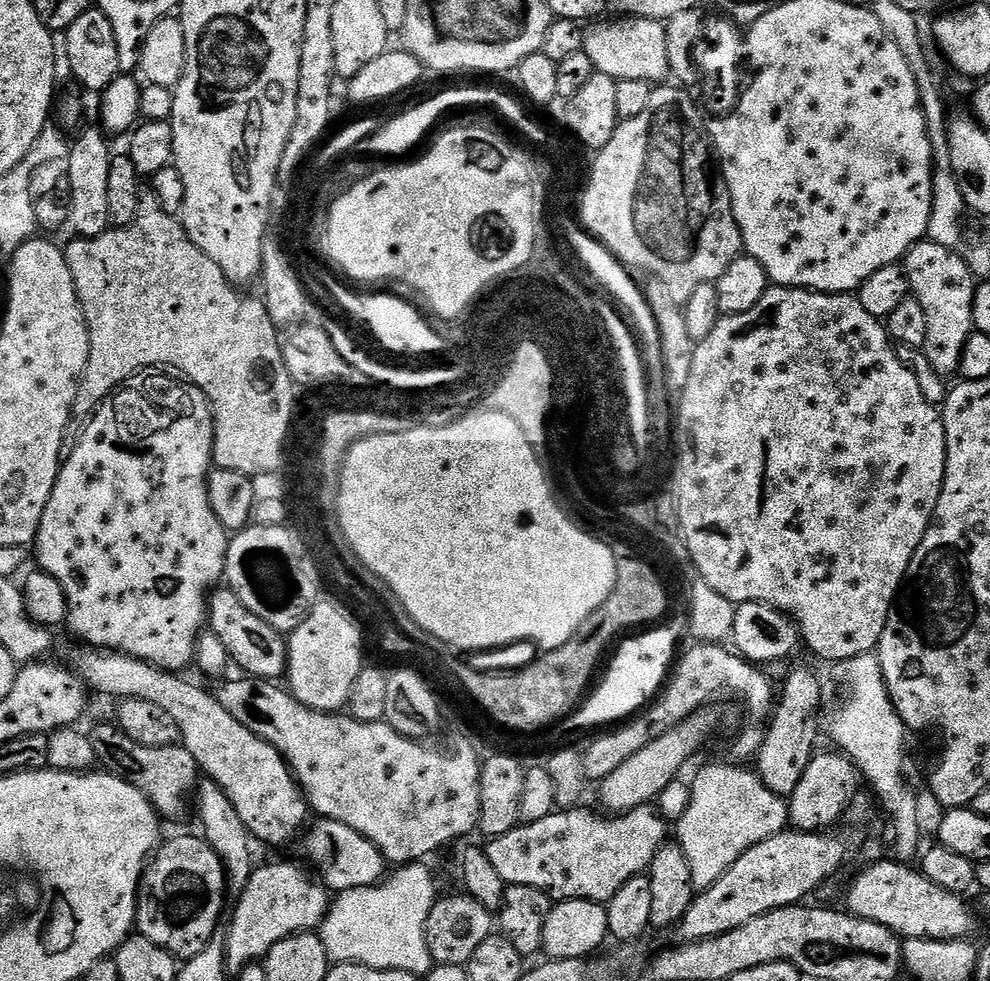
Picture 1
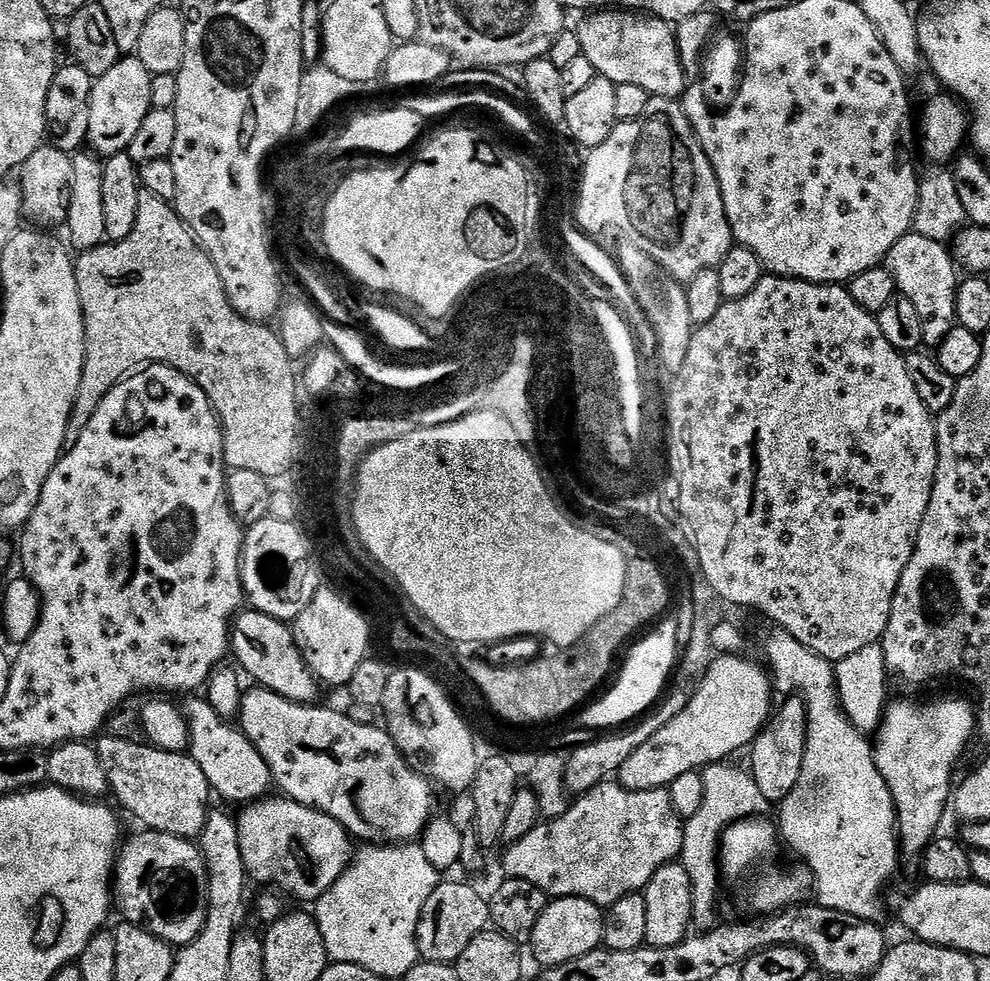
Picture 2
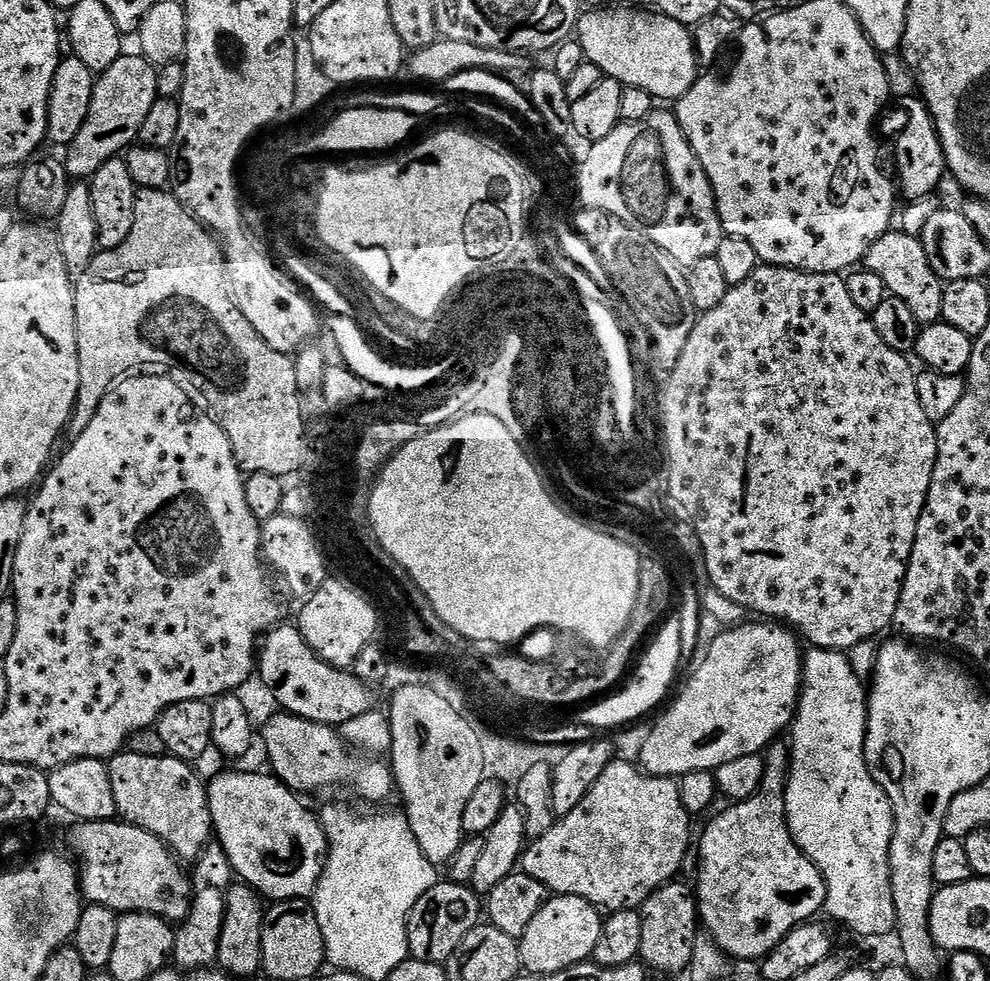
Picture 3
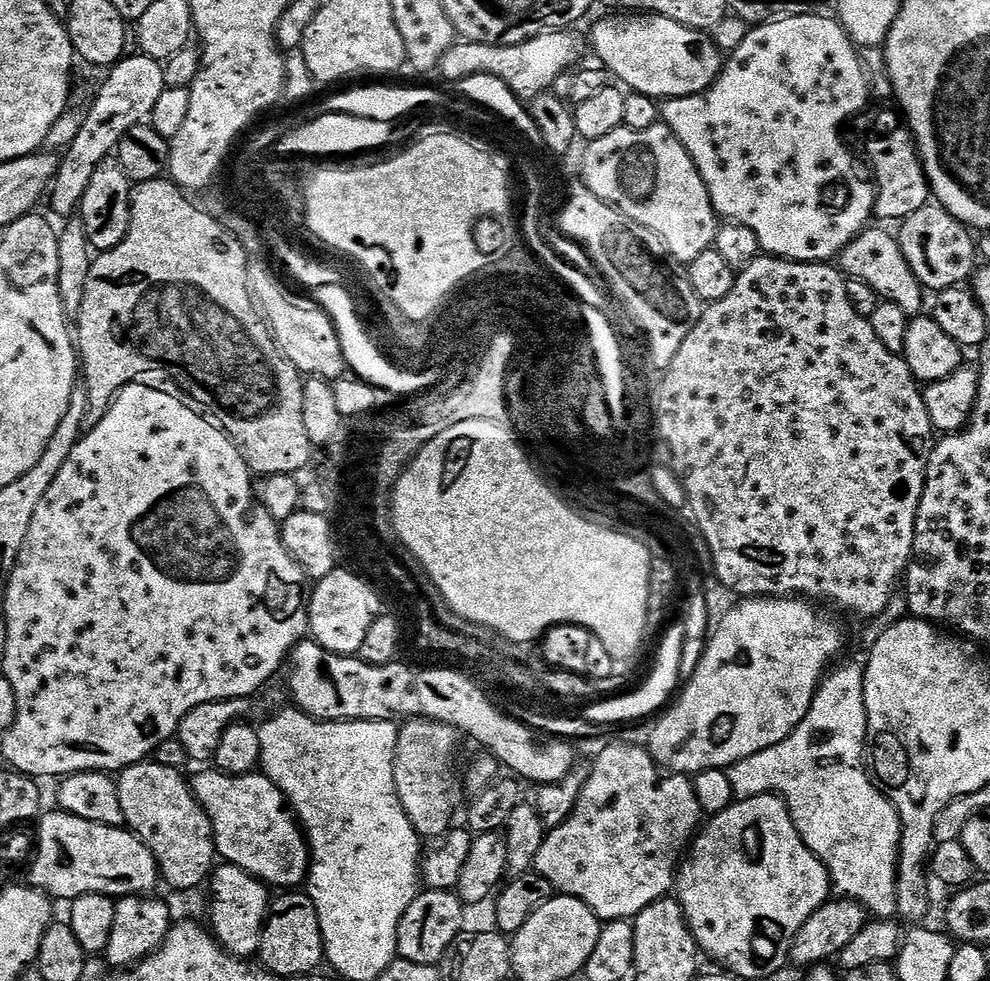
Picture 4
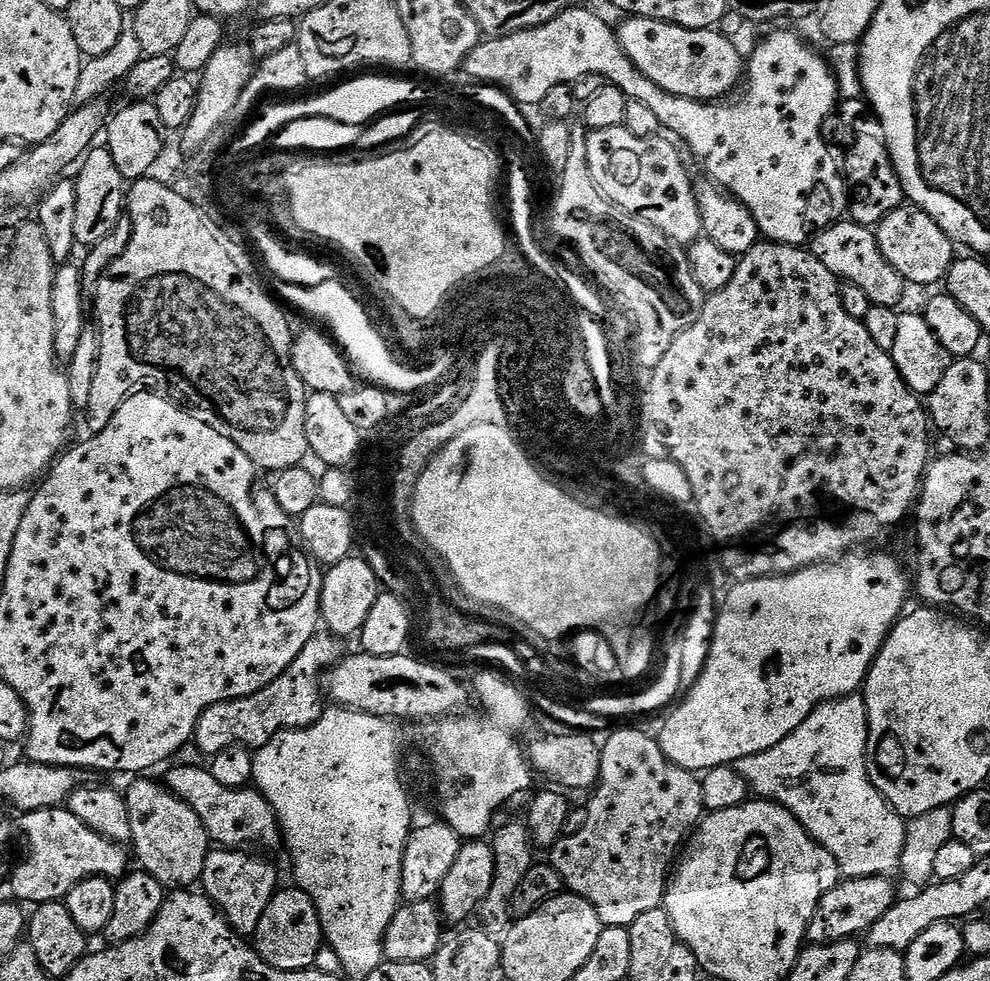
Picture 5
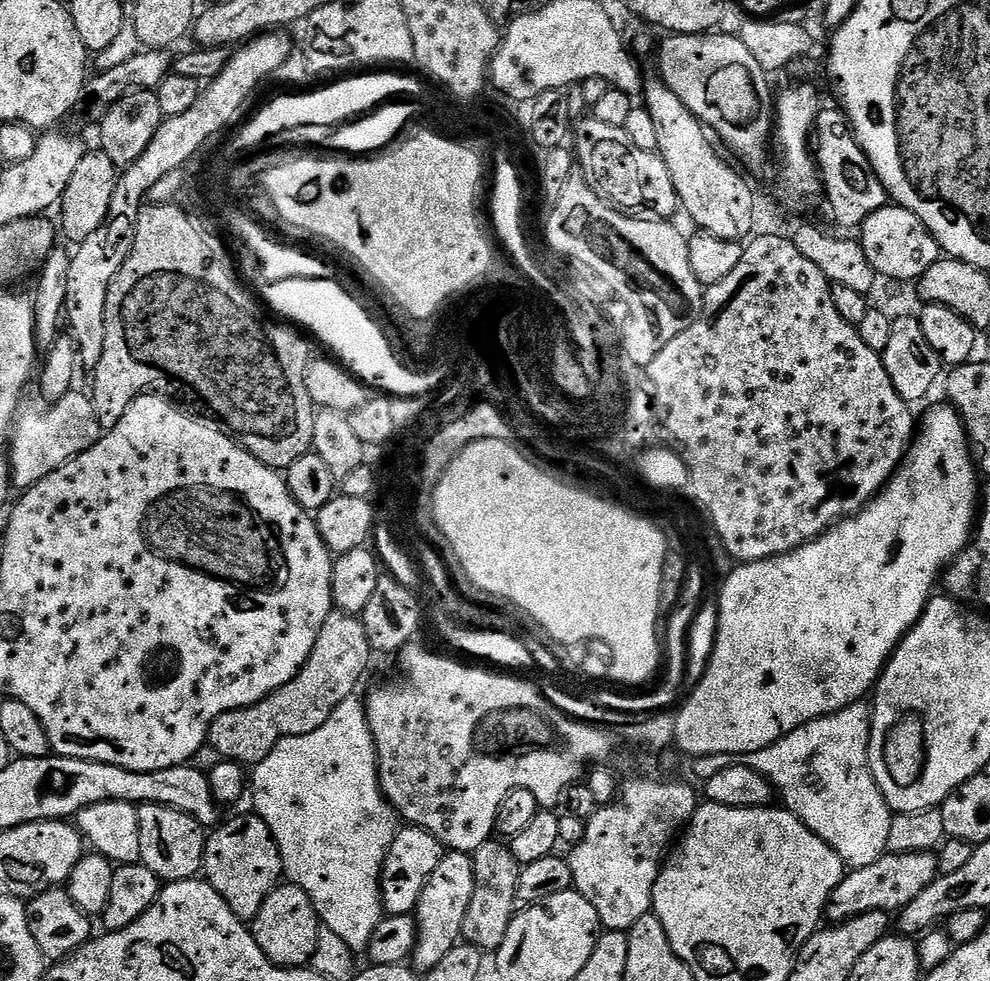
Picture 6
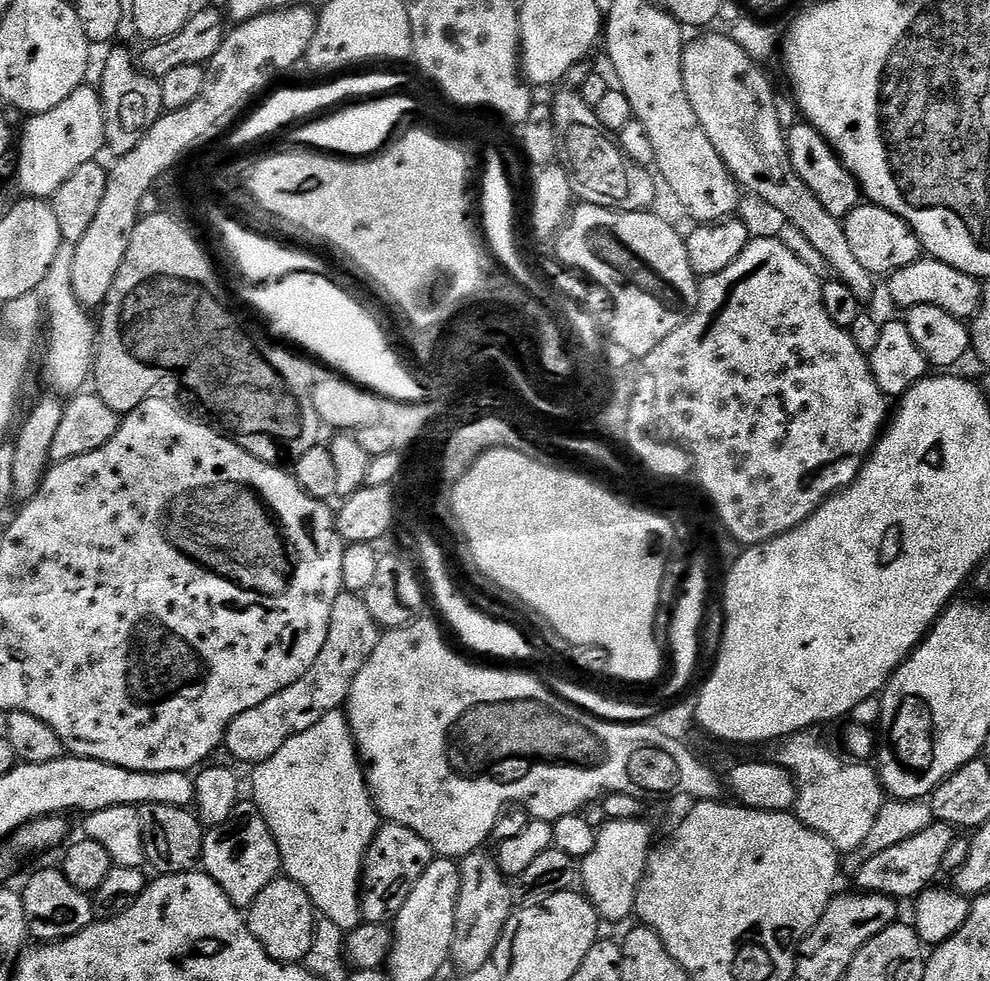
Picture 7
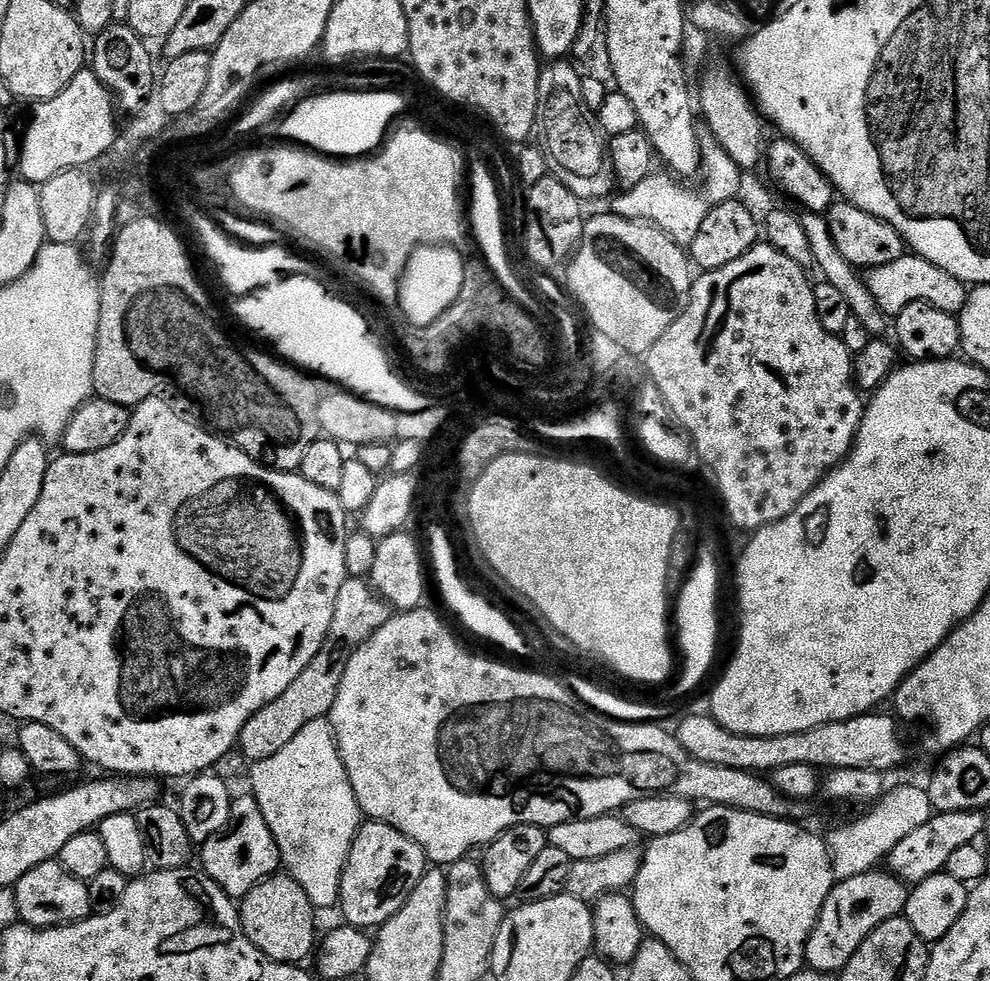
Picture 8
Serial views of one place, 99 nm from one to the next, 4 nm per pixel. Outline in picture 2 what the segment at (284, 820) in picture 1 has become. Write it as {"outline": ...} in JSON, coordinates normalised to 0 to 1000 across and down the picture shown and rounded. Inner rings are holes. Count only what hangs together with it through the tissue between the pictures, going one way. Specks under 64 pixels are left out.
{"outline":[[[194,707],[185,715],[186,730],[190,733],[192,752],[190,767],[204,781],[204,789],[208,789],[208,797],[215,808],[218,807],[226,815],[231,815],[237,822],[253,820],[257,815],[268,814],[272,810],[271,803],[276,802],[275,790],[261,765],[242,745],[231,735],[216,728],[216,720],[212,720],[209,713]]]}

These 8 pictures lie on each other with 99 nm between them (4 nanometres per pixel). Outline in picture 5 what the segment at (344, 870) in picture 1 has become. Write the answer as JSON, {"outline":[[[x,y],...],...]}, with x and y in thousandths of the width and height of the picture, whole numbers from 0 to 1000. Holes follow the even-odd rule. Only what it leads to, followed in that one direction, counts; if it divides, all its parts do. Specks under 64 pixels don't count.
{"outline":[[[182,779],[171,785],[168,802],[184,818],[191,820],[200,834],[204,834],[204,842],[208,842],[210,855],[215,861],[239,866],[246,866],[252,862],[260,865],[284,863],[283,835],[277,830],[273,818],[269,818],[269,813],[258,802],[224,801],[224,797],[218,796],[209,782]]]}

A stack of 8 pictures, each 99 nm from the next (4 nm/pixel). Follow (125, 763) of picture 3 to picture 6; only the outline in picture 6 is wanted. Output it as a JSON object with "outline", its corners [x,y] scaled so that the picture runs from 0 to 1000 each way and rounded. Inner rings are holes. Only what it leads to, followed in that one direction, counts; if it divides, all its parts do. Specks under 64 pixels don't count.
{"outline":[[[163,820],[139,823],[139,846],[143,850],[141,880],[146,881],[163,899],[197,897],[206,884],[208,846],[190,828]]]}

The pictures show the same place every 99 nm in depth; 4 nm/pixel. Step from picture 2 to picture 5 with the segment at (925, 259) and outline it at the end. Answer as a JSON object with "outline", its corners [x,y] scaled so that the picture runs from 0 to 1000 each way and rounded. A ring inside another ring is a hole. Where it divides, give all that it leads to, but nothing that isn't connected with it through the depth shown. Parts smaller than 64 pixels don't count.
{"outline":[[[854,222],[845,227],[839,228],[836,232],[831,232],[825,241],[818,246],[818,256],[842,279],[844,284],[869,293],[879,304],[879,308],[887,312],[899,312],[908,315],[909,309],[913,306],[913,294],[915,286],[895,263],[891,263],[891,255],[887,255],[885,238],[876,228],[864,228],[860,222]]]}

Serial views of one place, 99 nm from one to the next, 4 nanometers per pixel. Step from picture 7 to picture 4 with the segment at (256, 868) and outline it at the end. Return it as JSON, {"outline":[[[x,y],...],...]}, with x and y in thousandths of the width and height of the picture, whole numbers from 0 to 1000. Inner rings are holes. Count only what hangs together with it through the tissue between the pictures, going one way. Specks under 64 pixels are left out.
{"outline":[[[223,880],[212,894],[214,901],[214,942],[212,949],[234,975],[255,977],[262,971],[267,939],[273,929],[272,902],[248,891],[235,881]]]}

